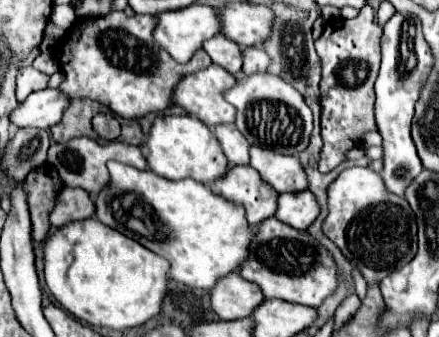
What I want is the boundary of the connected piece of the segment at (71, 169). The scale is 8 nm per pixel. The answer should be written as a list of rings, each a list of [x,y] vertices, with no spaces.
[[[78,137],[78,139],[72,139],[68,143],[52,143],[50,149],[48,149],[48,163],[58,169],[58,173],[62,175],[64,185],[66,187],[80,187],[80,189],[88,191],[92,197],[96,197],[110,181],[110,173],[106,169],[106,163],[110,159],[126,163],[126,165],[136,167],[136,169],[148,169],[148,163],[146,163],[142,151],[134,145],[120,143],[120,141],[110,141],[110,143],[100,145],[94,139]]]

